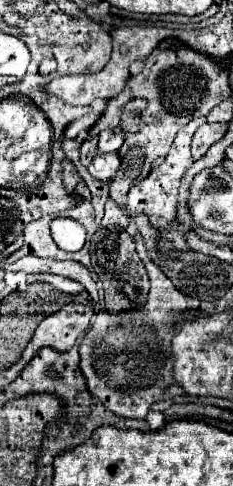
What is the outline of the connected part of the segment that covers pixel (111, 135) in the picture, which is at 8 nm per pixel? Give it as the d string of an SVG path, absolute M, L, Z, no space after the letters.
M104 130L100 134L98 150L100 152L118 152L122 142L124 142L124 132L122 130Z

